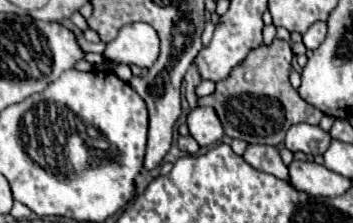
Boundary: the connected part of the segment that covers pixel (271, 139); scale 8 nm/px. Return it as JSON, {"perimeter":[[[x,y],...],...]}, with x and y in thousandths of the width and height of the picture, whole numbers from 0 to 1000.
{"perimeter":[[[779,175],[768,211],[739,202],[734,220],[717,220],[637,363],[615,372],[603,426],[564,444],[564,471],[598,471],[615,498],[632,578],[654,623],[785,659],[807,623],[824,561],[904,561],[915,525],[904,489],[887,489],[887,471],[853,444],[853,426],[824,390],[824,274],[830,220],[813,184]]]}

